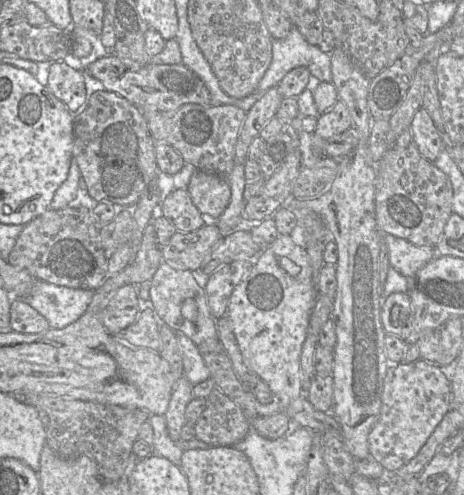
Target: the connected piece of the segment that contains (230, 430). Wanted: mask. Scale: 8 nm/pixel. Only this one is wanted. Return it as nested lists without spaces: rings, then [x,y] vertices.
[[[217,387],[206,399],[207,405],[195,423],[196,438],[215,447],[234,446],[243,440],[251,421],[242,409]]]

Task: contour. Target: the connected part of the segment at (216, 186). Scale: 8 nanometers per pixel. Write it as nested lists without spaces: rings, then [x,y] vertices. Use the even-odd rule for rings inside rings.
[[[200,169],[194,171],[186,190],[208,220],[217,219],[231,199],[231,188],[226,178]]]

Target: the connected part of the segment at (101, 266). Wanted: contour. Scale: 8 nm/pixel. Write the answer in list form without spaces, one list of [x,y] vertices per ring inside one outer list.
[[[83,207],[47,209],[23,225],[8,263],[27,270],[35,279],[69,288],[96,290],[106,280],[108,257],[92,210]]]

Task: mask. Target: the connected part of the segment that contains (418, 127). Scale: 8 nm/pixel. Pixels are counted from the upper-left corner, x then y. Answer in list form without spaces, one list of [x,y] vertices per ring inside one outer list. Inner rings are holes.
[[[423,107],[416,111],[410,129],[412,142],[417,146],[421,155],[433,163],[444,150],[444,143],[431,116]]]

